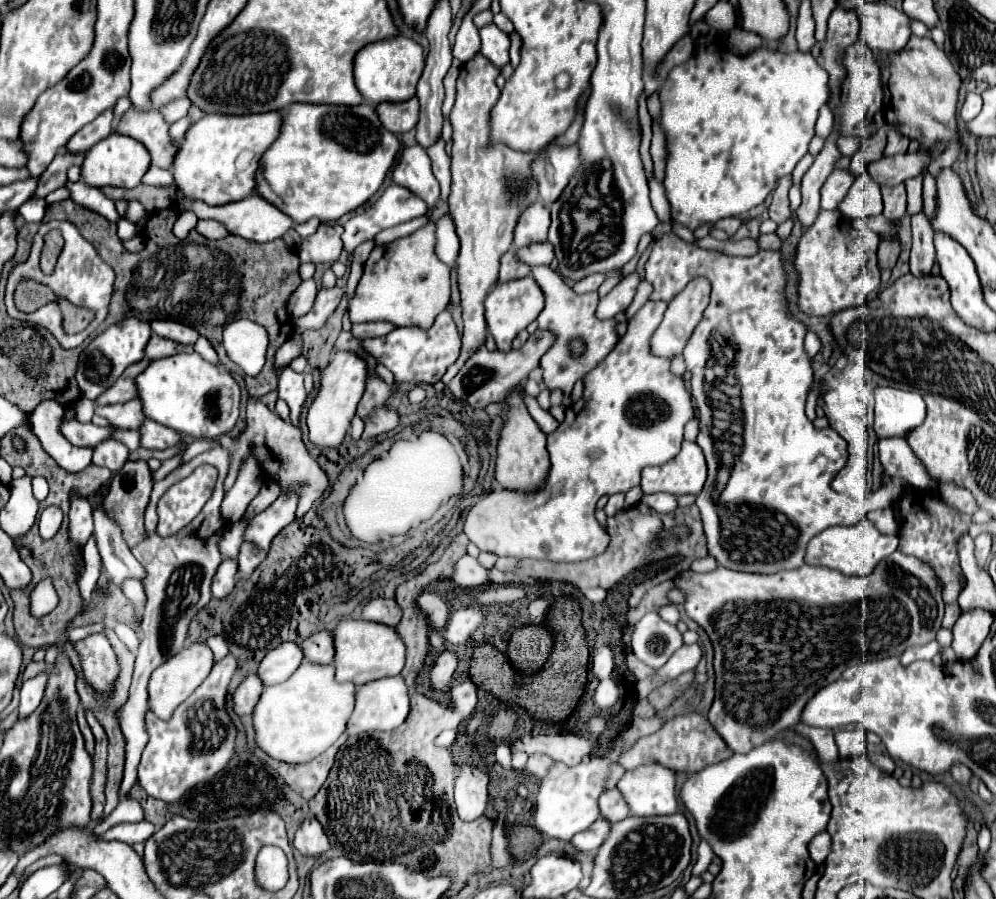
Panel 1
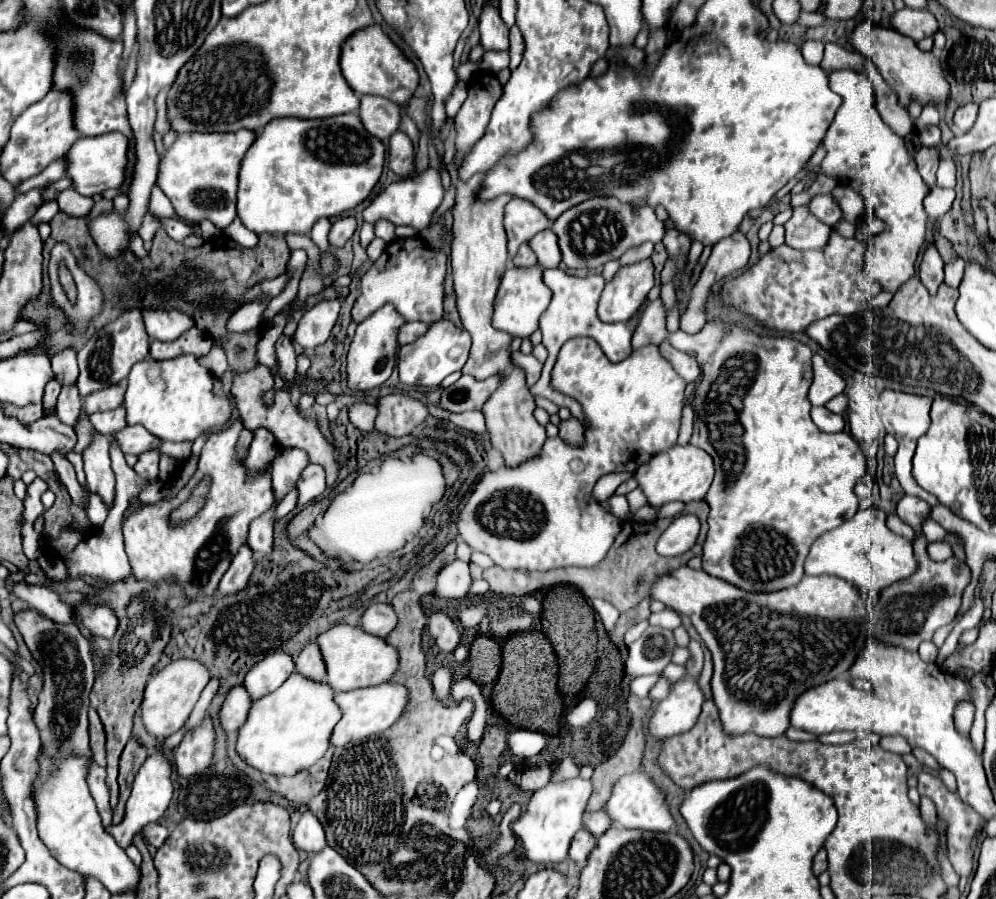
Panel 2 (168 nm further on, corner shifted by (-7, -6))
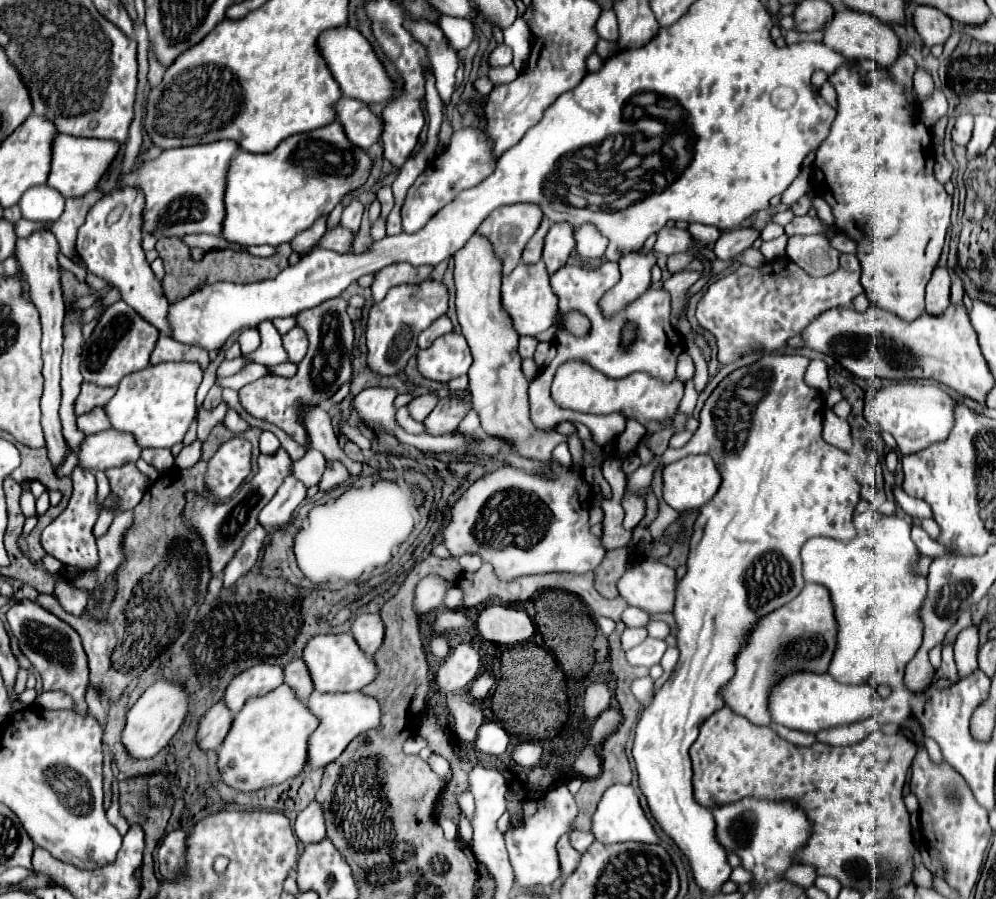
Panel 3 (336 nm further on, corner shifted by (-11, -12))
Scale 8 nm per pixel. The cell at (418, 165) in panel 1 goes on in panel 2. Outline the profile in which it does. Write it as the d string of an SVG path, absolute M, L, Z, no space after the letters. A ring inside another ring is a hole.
M396 130L392 136L390 136L390 142L388 142L388 166L394 174L400 174L400 176L410 176L412 170L414 170L414 146L412 146L412 140Z

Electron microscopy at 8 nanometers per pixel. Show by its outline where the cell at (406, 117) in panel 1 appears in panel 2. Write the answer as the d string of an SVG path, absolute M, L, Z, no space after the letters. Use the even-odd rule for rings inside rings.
M360 96L358 116L364 128L378 136L380 140L388 140L390 132L396 132L400 126L400 108L398 104L378 98L378 96Z

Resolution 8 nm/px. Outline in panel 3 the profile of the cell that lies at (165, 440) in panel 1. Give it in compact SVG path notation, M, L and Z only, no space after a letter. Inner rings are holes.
M104 430L102 434L86 436L86 442L78 452L78 464L86 470L106 470L136 462L140 458L140 452L142 446L136 442L134 434Z

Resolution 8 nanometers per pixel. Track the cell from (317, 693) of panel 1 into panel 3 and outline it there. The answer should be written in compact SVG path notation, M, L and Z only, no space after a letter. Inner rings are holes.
M288 684L272 694L250 698L236 714L234 726L218 750L218 768L228 786L250 792L282 784L296 778L308 764L308 738L320 726L320 720L308 710Z

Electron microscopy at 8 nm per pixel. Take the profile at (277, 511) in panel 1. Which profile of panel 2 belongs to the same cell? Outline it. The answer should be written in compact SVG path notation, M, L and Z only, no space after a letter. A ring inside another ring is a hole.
M310 464L300 480L298 480L298 490L300 490L300 496L298 496L298 508L302 508L304 504L316 500L320 494L324 494L326 490L326 474L324 474L324 468L318 466L318 464Z

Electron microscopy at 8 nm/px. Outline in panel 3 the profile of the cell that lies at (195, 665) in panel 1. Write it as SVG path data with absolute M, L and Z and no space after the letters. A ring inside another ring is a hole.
M158 680L152 684L130 708L126 728L122 734L122 742L134 758L152 758L156 756L180 730L186 714L188 714L188 704L190 704L190 694L182 682L172 682L172 680Z

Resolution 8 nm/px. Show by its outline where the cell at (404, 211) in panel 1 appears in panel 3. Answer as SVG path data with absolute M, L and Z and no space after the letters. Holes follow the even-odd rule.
M464 128L452 134L450 146L444 150L444 154L436 156L426 170L416 178L416 182L410 186L408 196L402 204L402 226L404 232L418 232L426 226L426 222L446 204L450 204L460 190L472 188L482 178L486 178L490 172L494 172L494 160L490 154L490 142L484 134L484 130L478 128Z

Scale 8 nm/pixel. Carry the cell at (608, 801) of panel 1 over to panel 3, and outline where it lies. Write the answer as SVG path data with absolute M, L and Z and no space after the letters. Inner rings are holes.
M574 830L570 834L570 840L572 840L572 846L578 850L578 852L586 852L588 846L596 840L592 832L584 832L584 830Z

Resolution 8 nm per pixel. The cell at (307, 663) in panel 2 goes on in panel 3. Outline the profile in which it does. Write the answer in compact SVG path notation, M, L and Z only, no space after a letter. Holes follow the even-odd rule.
M298 658L290 664L286 664L284 670L286 670L286 684L290 684L296 690L298 698L308 700L308 696L314 692L314 684L312 684L312 676L310 676L306 662L302 658Z

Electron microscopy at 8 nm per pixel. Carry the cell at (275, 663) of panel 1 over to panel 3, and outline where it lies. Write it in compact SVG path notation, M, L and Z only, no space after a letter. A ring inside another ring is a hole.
M258 664L252 666L250 670L244 670L230 682L224 694L224 702L230 710L238 712L246 704L248 698L254 696L264 696L278 686L284 684L284 668L274 666L274 664Z

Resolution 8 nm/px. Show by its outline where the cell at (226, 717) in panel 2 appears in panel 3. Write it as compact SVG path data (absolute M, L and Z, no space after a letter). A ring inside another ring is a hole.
M216 702L202 718L196 740L202 750L216 750L224 742L234 722L234 712L224 702Z

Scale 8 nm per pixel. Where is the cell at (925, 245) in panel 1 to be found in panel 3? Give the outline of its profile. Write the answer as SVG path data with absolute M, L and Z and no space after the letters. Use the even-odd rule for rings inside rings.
M936 266L926 286L926 312L936 316L942 310L946 310L946 306L950 304L950 284L952 284L952 278L948 268Z

